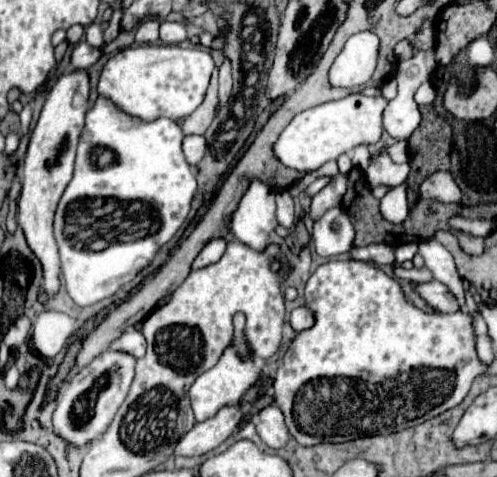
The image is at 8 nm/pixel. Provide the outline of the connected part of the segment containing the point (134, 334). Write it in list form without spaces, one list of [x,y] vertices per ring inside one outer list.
[[[130,327],[124,331],[122,337],[118,337],[114,343],[112,343],[112,349],[118,349],[118,351],[126,351],[134,357],[142,357],[146,355],[146,339],[142,335],[142,331]]]

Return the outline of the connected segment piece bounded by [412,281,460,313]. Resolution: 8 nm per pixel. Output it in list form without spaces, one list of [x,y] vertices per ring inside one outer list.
[[[412,281],[414,289],[418,291],[418,295],[434,309],[440,313],[450,313],[450,311],[458,311],[458,303],[454,299],[454,295],[448,291],[446,285],[438,283],[438,281],[430,281],[430,283],[416,283]]]

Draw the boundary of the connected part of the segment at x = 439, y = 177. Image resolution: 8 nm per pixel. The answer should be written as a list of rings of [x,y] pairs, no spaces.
[[[438,171],[430,175],[420,185],[420,197],[422,199],[434,199],[440,203],[460,203],[460,187],[454,183],[452,175],[446,171]]]

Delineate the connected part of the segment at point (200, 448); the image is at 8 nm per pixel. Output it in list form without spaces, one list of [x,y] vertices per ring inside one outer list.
[[[240,403],[222,407],[214,417],[196,423],[176,445],[176,455],[204,455],[224,443],[242,421]]]

